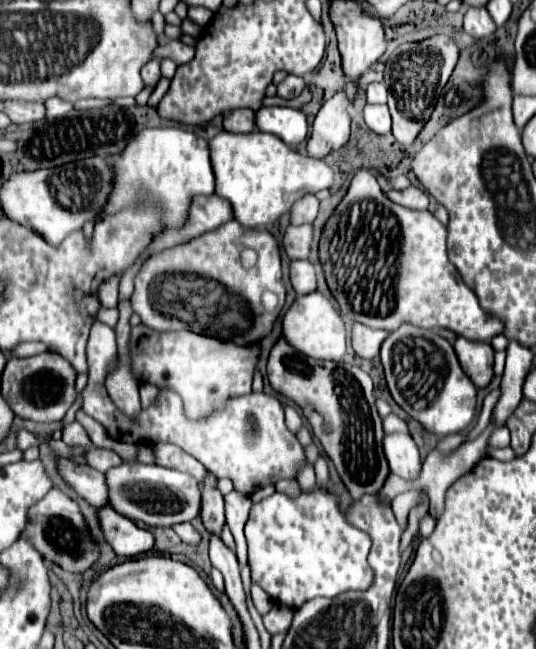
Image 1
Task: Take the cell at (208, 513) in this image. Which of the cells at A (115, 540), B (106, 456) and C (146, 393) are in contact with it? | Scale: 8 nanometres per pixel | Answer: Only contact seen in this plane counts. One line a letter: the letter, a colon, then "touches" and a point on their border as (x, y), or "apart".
A: apart
B: apart
C: apart

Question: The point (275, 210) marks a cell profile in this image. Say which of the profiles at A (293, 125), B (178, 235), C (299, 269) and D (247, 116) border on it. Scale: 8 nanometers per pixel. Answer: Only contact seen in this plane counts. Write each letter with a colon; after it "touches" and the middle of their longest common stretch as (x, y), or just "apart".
A: touches (262, 131)
B: touches (227, 202)
C: apart
D: touches (238, 133)

